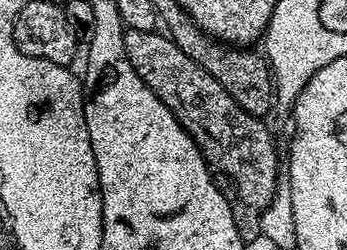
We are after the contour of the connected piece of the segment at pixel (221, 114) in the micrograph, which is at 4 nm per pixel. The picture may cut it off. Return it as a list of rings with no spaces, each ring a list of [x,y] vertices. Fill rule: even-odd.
[[[157,29],[148,32],[126,30],[124,52],[127,60],[132,64],[136,76],[140,76],[140,80],[144,80],[144,84],[148,84],[150,91],[170,109],[172,116],[176,116],[176,120],[182,125],[184,132],[188,132],[188,136],[192,136],[192,140],[206,157],[207,163],[219,175],[221,175],[220,173],[227,174],[234,181],[234,190],[238,193],[237,197],[240,201],[260,212],[263,211],[274,199],[274,193],[280,181],[278,150],[274,147],[274,138],[270,135],[269,128],[265,126],[267,123],[263,119],[244,112],[244,108],[240,108],[240,104],[236,104],[236,100],[232,100],[232,96],[228,96],[228,92],[224,92],[224,84],[220,84],[216,80],[216,76],[212,76],[207,70],[200,68],[200,64],[196,64],[196,60],[184,56],[184,52],[180,52],[180,48],[176,48],[173,40]]]

